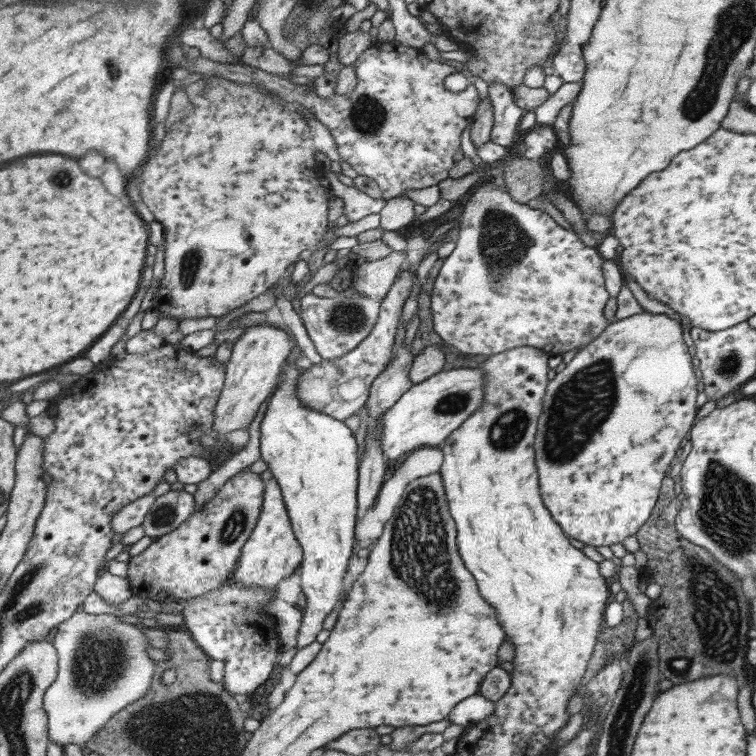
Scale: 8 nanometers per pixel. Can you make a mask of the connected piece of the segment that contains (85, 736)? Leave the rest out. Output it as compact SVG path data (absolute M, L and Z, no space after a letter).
M80 609L57 627L52 642L58 653L57 677L43 698L43 707L49 718L48 740L60 746L78 744L84 749L88 740L94 740L94 736L108 726L110 719L149 691L157 663L152 657L154 645L144 626L122 623L114 614L88 614Z

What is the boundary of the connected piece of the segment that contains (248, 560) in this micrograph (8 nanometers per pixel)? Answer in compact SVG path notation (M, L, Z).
M272 477L265 483L265 493L258 523L242 547L240 558L233 570L233 580L243 586L259 586L261 590L276 590L281 580L303 562L303 548L296 540L284 504L281 488Z

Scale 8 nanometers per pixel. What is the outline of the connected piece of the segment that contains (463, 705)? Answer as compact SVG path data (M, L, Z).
M474 694L461 700L448 716L450 724L462 725L468 728L488 718L495 711L495 702L480 695Z

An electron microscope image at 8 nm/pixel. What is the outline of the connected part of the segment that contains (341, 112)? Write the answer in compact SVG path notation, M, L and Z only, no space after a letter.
M172 40L165 50L165 60L174 64L174 68L190 70L192 78L199 76L218 76L237 83L254 83L268 88L270 92L282 96L282 99L293 104L299 102L307 112L313 113L333 136L338 154L360 176L367 176L376 182L382 191L382 199L390 200L405 194L407 190L422 190L428 186L436 186L445 178L448 171L454 166L454 154L460 150L460 136L468 124L473 122L473 114L477 111L480 96L474 84L469 84L463 92L448 92L445 87L445 78L458 71L440 60L433 61L414 47L388 42L384 46L369 47L351 64L356 73L356 84L350 94L332 95L328 98L319 97L314 91L306 92L304 85L294 85L286 77L270 74L266 71L247 64L228 64L214 62L200 57L189 60L186 56L187 48L176 40Z

